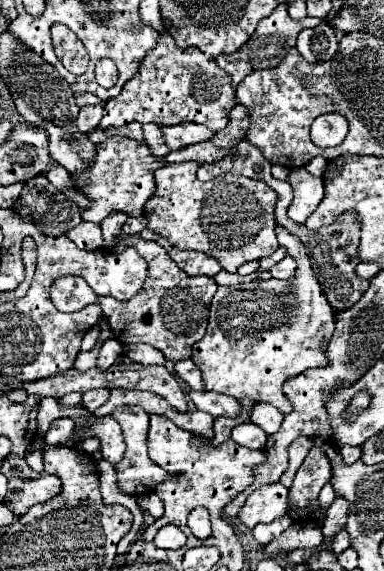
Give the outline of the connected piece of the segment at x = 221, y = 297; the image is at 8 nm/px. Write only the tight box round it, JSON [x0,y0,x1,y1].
[193,226,335,446]

